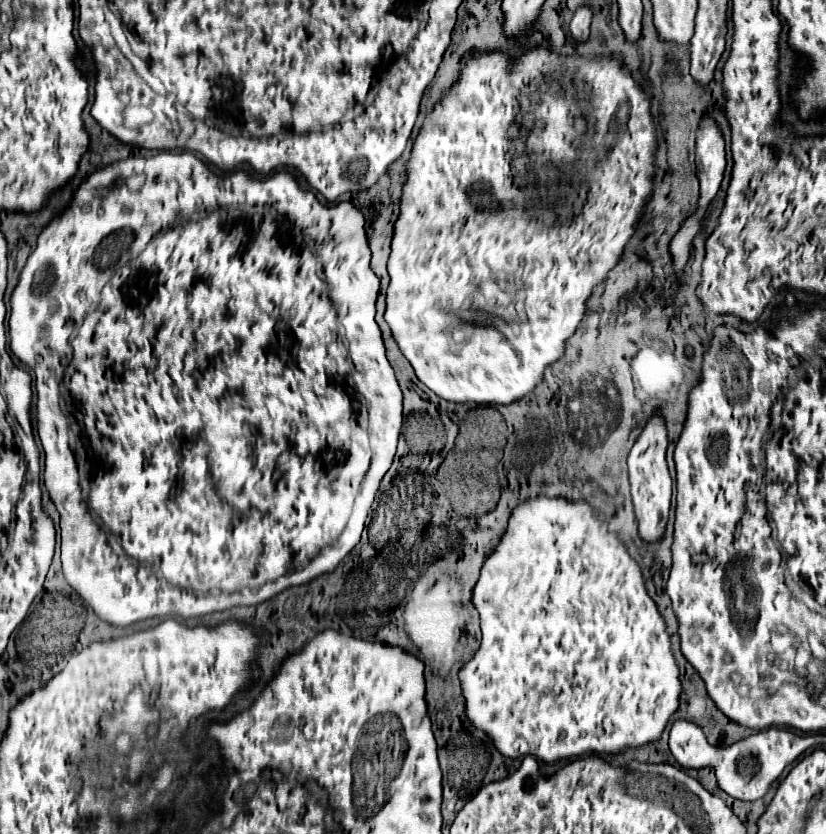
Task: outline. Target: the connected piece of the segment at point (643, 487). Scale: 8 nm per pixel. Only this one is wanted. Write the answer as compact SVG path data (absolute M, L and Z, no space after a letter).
M660 413L648 419L646 427L642 429L640 437L636 439L630 455L628 455L628 471L630 471L630 485L632 485L632 503L634 513L638 517L638 533L646 541L656 541L664 533L672 497L672 479L666 465L666 447L668 447L668 429L666 421Z

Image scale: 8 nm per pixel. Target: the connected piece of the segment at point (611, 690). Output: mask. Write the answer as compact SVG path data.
M538 495L520 503L512 511L500 543L494 547L494 551L480 569L480 579L472 591L472 605L480 613L482 649L478 649L474 657L460 669L462 697L466 701L466 719L476 729L484 731L492 739L498 753L502 753L504 757L520 759L524 755L532 755L544 765L554 765L558 761L578 759L592 753L620 755L628 749L640 749L648 743L658 741L670 717L678 711L682 683L680 669L672 653L672 641L666 631L666 621L662 613L658 613L658 605L646 591L646 579L642 575L640 563L630 557L628 547L618 537L618 533L608 531L608 517L604 517L588 501L568 501L566 497L550 499L546 495Z

